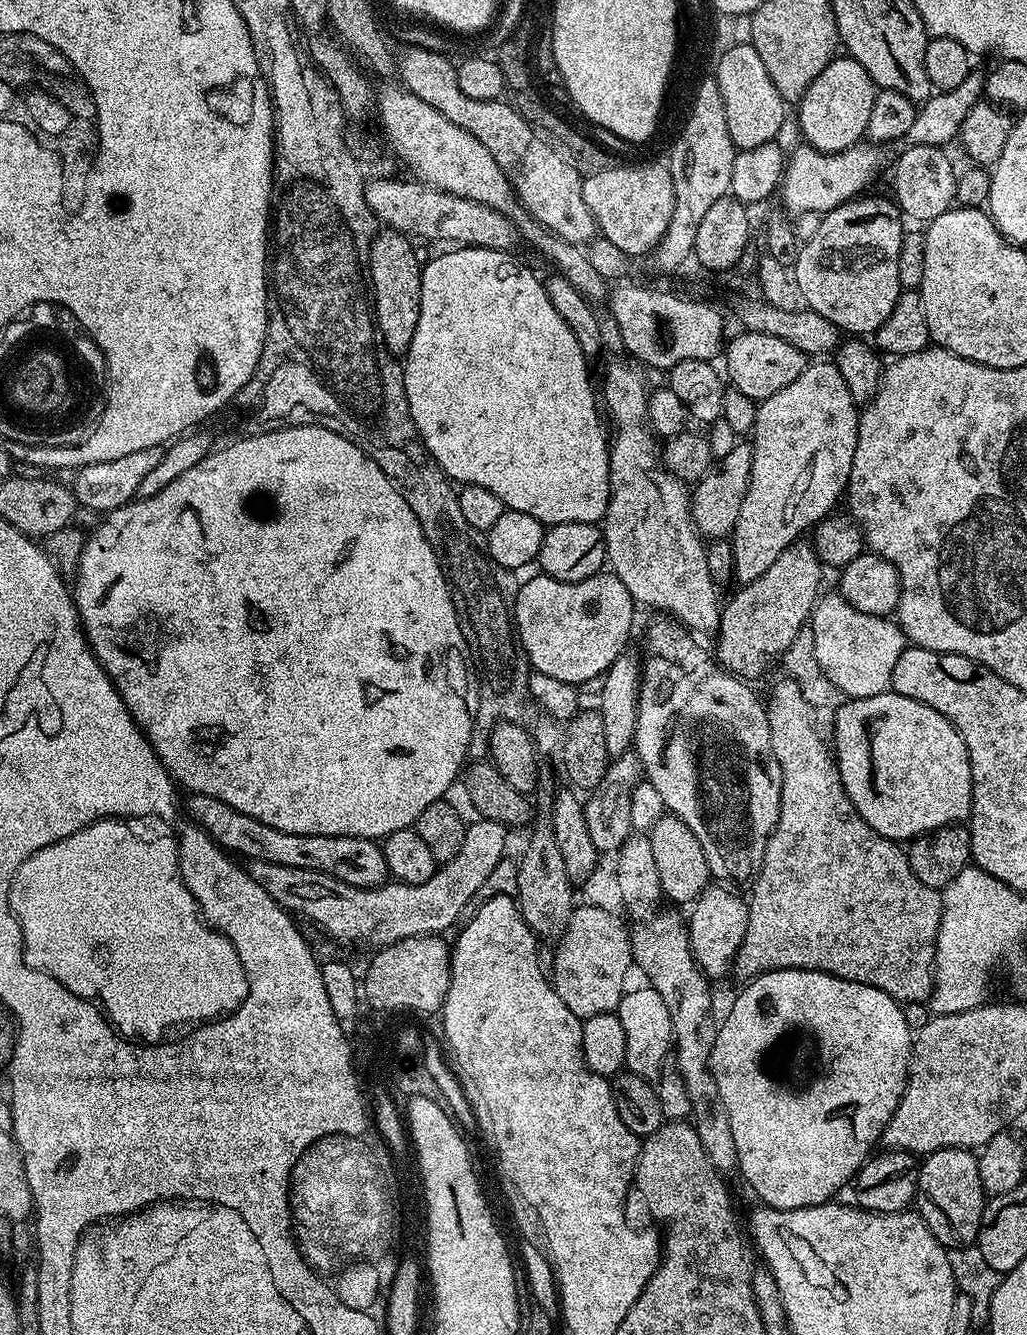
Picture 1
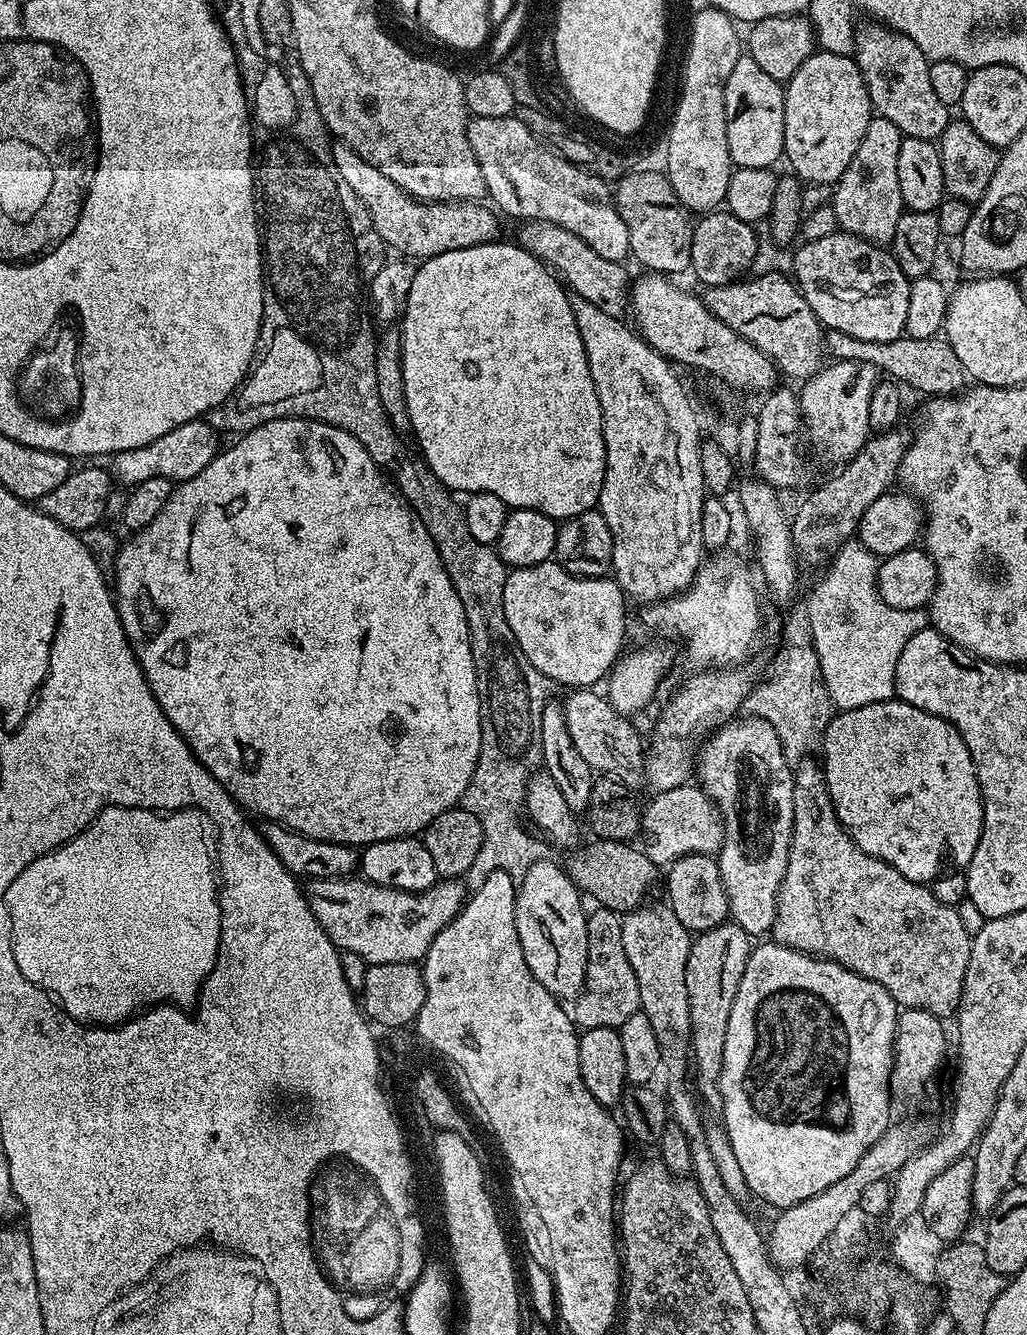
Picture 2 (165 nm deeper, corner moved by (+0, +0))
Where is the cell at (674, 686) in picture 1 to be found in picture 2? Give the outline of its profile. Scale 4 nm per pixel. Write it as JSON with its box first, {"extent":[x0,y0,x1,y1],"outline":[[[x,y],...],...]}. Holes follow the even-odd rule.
{"extent":[694,718,796,938],"outline":[[[745,718],[746,720],[740,720],[737,724],[724,724],[720,729],[717,730],[716,733],[713,734],[712,737],[709,738],[708,741],[704,744],[704,749],[700,752],[700,760],[698,756],[698,763],[694,768],[694,776],[698,781],[699,787],[703,788],[704,793],[707,794],[709,800],[712,801],[716,806],[716,811],[720,814],[720,819],[724,821],[724,841],[722,842],[722,846],[720,847],[718,853],[718,863],[720,865],[720,873],[722,874],[722,886],[726,890],[726,898],[728,899],[728,910],[731,916],[731,919],[738,925],[742,926],[742,930],[746,930],[749,934],[749,937],[752,938],[760,938],[756,936],[760,936],[763,934],[771,933],[772,931],[772,923],[774,922],[774,918],[776,917],[776,895],[778,894],[778,890],[782,886],[782,878],[786,874],[786,862],[788,861],[788,855],[790,854],[790,838],[792,837],[792,827],[794,826],[794,786],[796,785],[796,781],[794,779],[794,768],[791,763],[788,762],[787,758],[783,756],[782,750],[782,742],[779,741],[778,734],[775,733],[773,726],[770,726],[770,722],[762,719],[755,718]]]}

